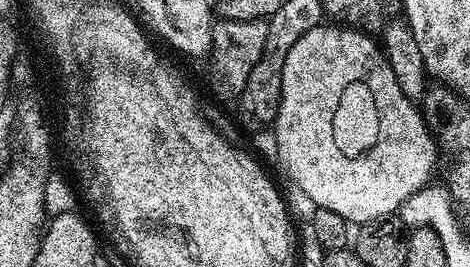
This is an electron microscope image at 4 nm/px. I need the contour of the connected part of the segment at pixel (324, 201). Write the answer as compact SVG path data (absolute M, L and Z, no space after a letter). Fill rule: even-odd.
M321 25L302 33L298 41L294 41L290 53L286 53L286 65L282 65L282 101L278 105L274 132L276 131L276 155L288 174L288 179L312 202L312 205L322 209L330 209L330 213L338 213L338 217L348 220L352 225L363 225L375 219L386 219L395 216L400 206L414 194L418 194L433 182L432 170L436 167L436 136L428 130L428 123L424 120L421 108L413 100L408 99L390 65L381 44L376 43L368 35L348 27L352 25L336 25L327 27Z

